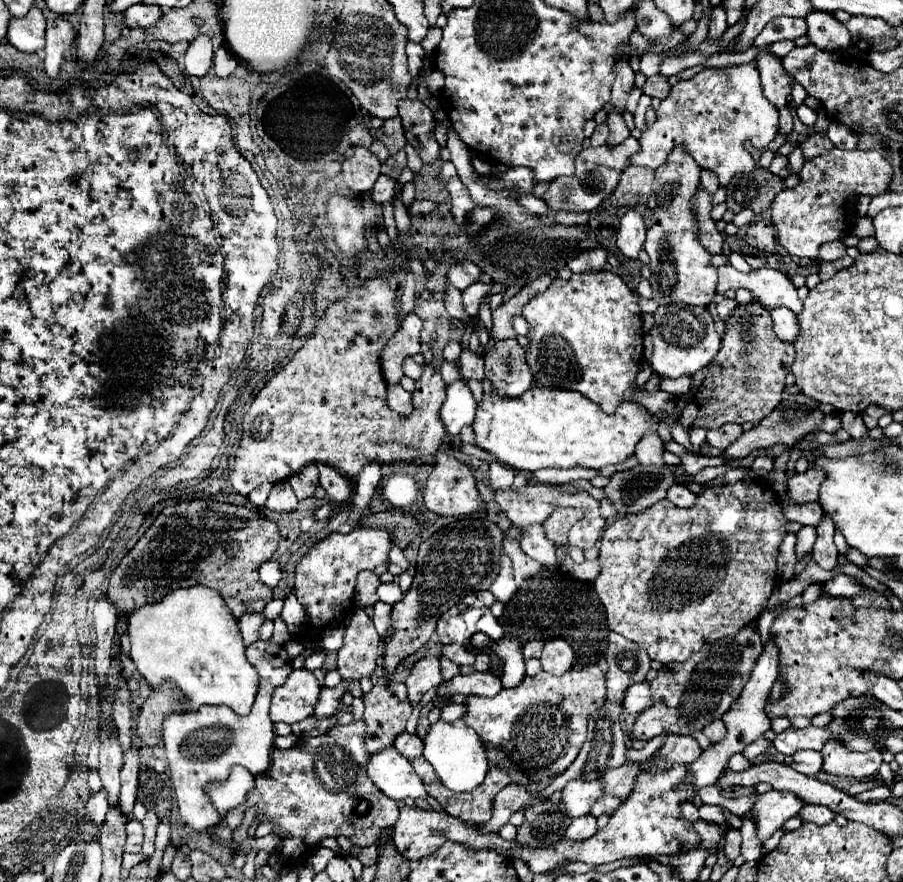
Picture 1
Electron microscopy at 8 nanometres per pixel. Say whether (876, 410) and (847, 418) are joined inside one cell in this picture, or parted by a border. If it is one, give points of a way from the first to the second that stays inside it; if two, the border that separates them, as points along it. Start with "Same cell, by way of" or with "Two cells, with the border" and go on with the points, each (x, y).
Two cells, with the border (862, 414), (864, 423), (866, 424), (866, 427), (868, 429)

